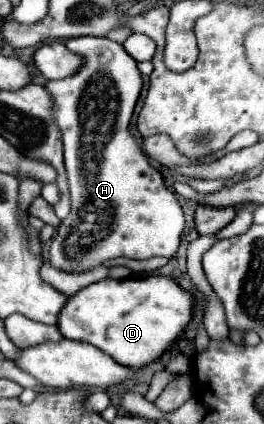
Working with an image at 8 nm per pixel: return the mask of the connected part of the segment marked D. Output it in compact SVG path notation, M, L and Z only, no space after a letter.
M145 275L129 279L101 279L67 299L59 313L57 327L65 339L77 337L111 355L119 365L143 367L157 359L191 319L193 299L173 279Z

